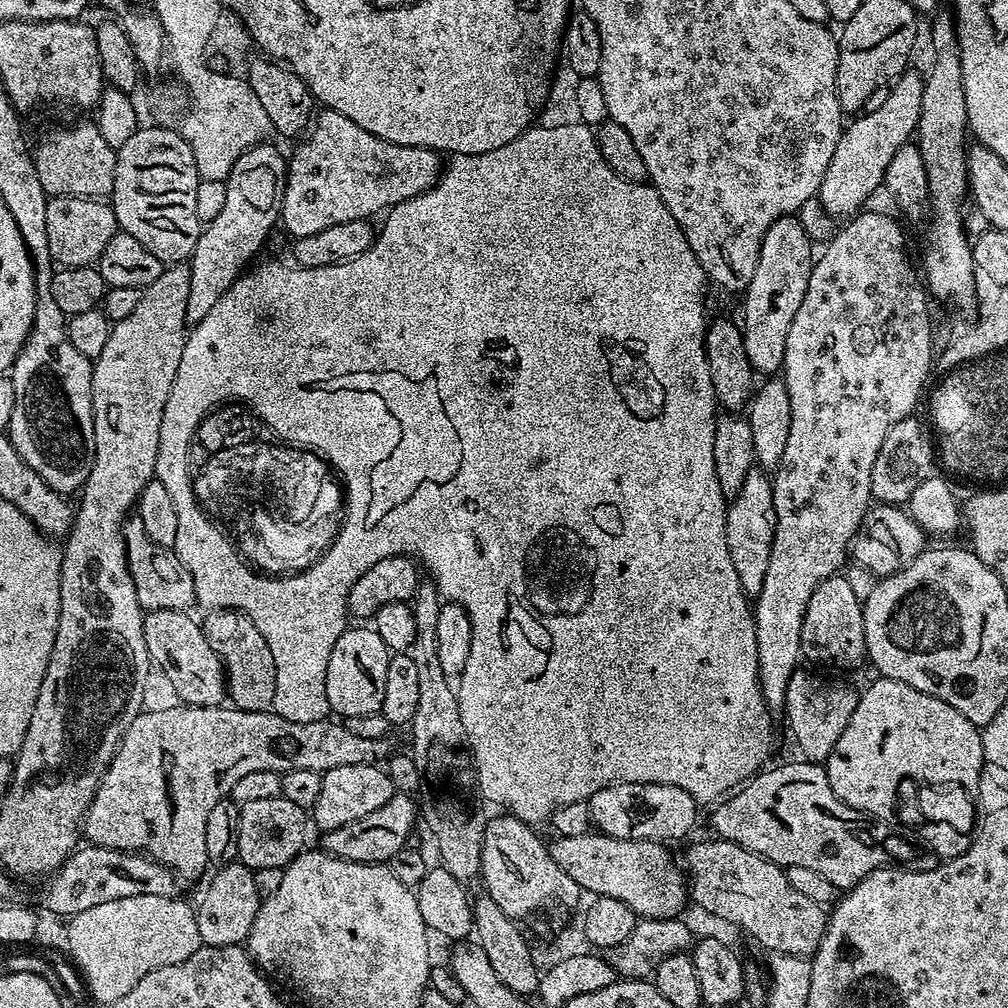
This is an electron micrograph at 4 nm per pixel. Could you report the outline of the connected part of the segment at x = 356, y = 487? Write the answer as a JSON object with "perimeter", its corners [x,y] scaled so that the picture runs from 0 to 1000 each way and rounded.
{"perimeter":[[[564,121],[564,122],[563,122],[563,123],[563,123],[563,124],[562,124],[562,125],[550,125],[550,126],[549,126],[549,127],[538,127],[538,126],[535,126],[535,125],[528,125],[528,126],[525,126],[525,128],[524,128],[524,130],[523,130],[523,131],[520,131],[520,132],[519,132],[519,133],[517,133],[517,135],[515,135],[515,136],[514,136],[514,137],[510,137],[510,141],[502,141],[502,145],[494,145],[494,149],[482,149],[482,153],[458,153],[458,154],[457,154],[457,155],[448,155],[448,156],[447,156],[447,158],[445,158],[445,160],[446,160],[446,161],[445,161],[445,163],[444,163],[444,160],[443,160],[443,163],[442,163],[442,166],[441,166],[441,167],[440,167],[440,168],[439,168],[439,171],[438,171],[438,174],[438,174],[438,176],[437,176],[437,178],[436,178],[436,179],[434,179],[434,180],[433,180],[433,183],[432,183],[432,184],[431,184],[431,186],[429,186],[429,187],[428,187],[428,188],[427,188],[427,188],[423,188],[423,189],[422,189],[422,190],[420,190],[420,191],[419,191],[419,192],[415,192],[415,193],[414,193],[414,194],[412,194],[412,195],[411,195],[411,196],[407,196],[407,197],[406,197],[406,198],[404,198],[404,199],[403,199],[403,200],[399,200],[399,201],[398,201],[398,202],[392,202],[392,204],[390,204],[390,205],[389,205],[389,206],[386,206],[386,207],[385,207],[385,209],[384,209],[384,211],[383,211],[383,213],[382,213],[382,214],[381,214],[381,215],[380,215],[380,218],[381,218],[381,217],[382,217],[382,218],[381,218],[381,227],[380,227],[380,226],[379,226],[379,225],[378,225],[378,226],[377,226],[377,227],[376,227],[376,230],[375,230],[375,233],[374,233],[374,236],[373,236],[373,238],[372,238],[372,239],[371,239],[371,241],[369,241],[369,243],[368,243],[368,244],[367,244],[367,248],[363,248],[363,249],[362,249],[362,250],[360,250],[360,251],[359,251],[359,252],[355,252],[355,256],[351,256],[351,257],[350,257],[350,258],[344,258],[344,259],[343,259],[343,260],[335,260],[335,261],[334,261],[334,262],[328,262],[328,263],[327,263],[327,264],[312,264],[312,265],[311,265],[311,266],[299,266],[299,265],[297,265],[297,264],[291,264],[291,263],[290,263],[290,262],[289,262],[289,261],[286,261],[286,262],[287,262],[287,263],[286,263],[286,262],[281,262],[281,260],[280,260],[280,259],[278,259],[278,258],[266,258],[266,259],[264,259],[264,260],[263,260],[263,262],[258,262],[258,261],[255,261],[255,262],[254,262],[254,263],[253,263],[253,265],[251,265],[251,266],[250,266],[250,267],[249,267],[249,268],[246,268],[246,269],[243,269],[243,270],[242,270],[242,271],[241,271],[241,272],[240,272],[240,273],[238,273],[238,275],[236,275],[236,277],[235,277],[235,278],[234,278],[234,279],[232,279],[232,280],[231,280],[231,282],[230,282],[230,283],[229,283],[229,284],[228,284],[228,288],[224,288],[224,290],[223,290],[223,291],[222,291],[222,292],[220,292],[220,296],[217,296],[217,297],[216,297],[216,300],[215,300],[215,301],[213,301],[213,303],[212,303],[212,304],[211,304],[211,305],[209,305],[209,307],[208,307],[208,312],[206,312],[206,313],[205,313],[205,313],[204,313],[204,315],[201,315],[201,316],[200,316],[200,317],[199,317],[199,318],[196,318],[196,319],[195,319],[195,320],[194,320],[194,322],[193,322],[193,323],[192,323],[192,324],[191,324],[191,325],[190,325],[190,326],[189,326],[189,328],[188,328],[188,329],[187,329],[187,330],[186,330],[186,333],[185,333],[185,336],[184,336],[184,338],[183,338],[183,346],[182,346],[182,347],[181,347],[181,359],[177,359],[177,371],[176,371],[176,372],[175,372],[175,374],[174,374],[174,375],[173,375],[173,383],[172,383],[172,384],[171,384],[171,386],[170,386],[170,387],[169,387],[169,393],[168,393],[168,394],[167,394],[167,395],[165,395],[165,403],[164,403],[164,404],[163,404],[163,406],[162,406],[162,407],[161,407],[161,427],[157,427],[157,438],[177,438],[177,437],[181,437],[181,435],[185,435],[185,436],[186,436],[186,437],[188,437],[188,438],[189,438],[189,436],[188,436],[188,434],[187,434],[187,429],[190,429],[190,421],[194,421],[194,413],[198,413],[198,409],[202,409],[202,405],[206,405],[206,401],[210,401],[210,397],[218,397],[218,393],[227,393],[227,391],[233,391],[233,392],[234,392],[234,393],[246,393],[246,397],[250,397],[250,401],[254,401],[254,405],[258,405],[258,409],[262,409],[262,413],[266,413],[266,417],[270,417],[270,421],[274,421],[274,423],[275,423],[275,424],[278,424],[278,426],[279,426],[279,428],[282,428],[282,429],[283,429],[283,431],[285,431],[285,433],[286,433],[286,434],[287,434],[287,435],[288,435],[288,436],[289,436],[289,438],[291,438],[291,438],[294,438],[294,439],[298,439],[298,438],[301,438],[301,439],[303,439],[303,440],[305,440],[305,441],[307,441],[307,442],[313,442],[313,443],[313,443],[313,444],[316,444],[316,445],[318,445],[318,446],[319,446],[319,447],[320,447],[320,449],[324,449],[324,450],[325,450],[325,452],[327,452],[327,453],[328,453],[328,454],[329,454],[329,456],[333,456],[333,460],[335,460],[335,461],[336,461],[336,462],[337,462],[337,464],[340,464],[340,465],[341,465],[341,468],[342,468],[342,470],[343,470],[343,478],[342,478],[342,479],[341,479],[341,483],[342,483],[342,485],[343,485],[343,511],[342,511],[342,513],[341,513],[341,515],[340,515],[340,517],[339,517],[339,519],[338,519],[338,521],[337,521],[337,528],[336,528],[336,530],[334,530],[334,531],[333,531],[333,535],[332,535],[332,536],[331,536],[331,538],[330,538],[330,540],[329,540],[329,541],[328,541],[328,542],[327,542],[327,550],[326,550],[326,551],[324,551],[324,553],[323,553],[323,554],[322,554],[322,555],[321,555],[321,556],[320,556],[320,559],[317,559],[317,561],[316,561],[316,562],[313,562],[313,561],[312,561],[312,560],[309,560],[309,561],[308,561],[308,562],[307,562],[307,563],[303,563],[303,564],[301,564],[301,565],[298,565],[298,566],[296,566],[296,568],[294,568],[294,569],[293,569],[293,570],[287,570],[287,569],[278,569],[278,570],[275,570],[275,571],[273,571],[273,570],[268,570],[268,571],[259,571],[259,570],[258,570],[258,568],[257,568],[257,567],[253,567],[253,566],[252,566],[252,565],[247,565],[247,563],[242,563],[242,560],[238,560],[238,556],[234,556],[234,548],[230,548],[230,543],[228,543],[228,541],[226,541],[226,536],[222,536],[222,532],[221,532],[221,530],[220,530],[220,526],[219,526],[219,525],[218,525],[218,522],[216,522],[216,521],[214,521],[214,520],[213,520],[213,519],[212,519],[212,518],[210,518],[210,517],[208,517],[208,516],[207,516],[207,515],[205,515],[205,514],[204,514],[204,510],[202,510],[202,509],[200,509],[200,507],[199,507],[199,503],[197,503],[197,504],[192,504],[192,506],[188,506],[188,508],[179,508],[179,509],[177,509],[177,534],[173,534],[173,547],[174,547],[174,550],[175,550],[175,552],[176,552],[176,553],[177,553],[177,554],[178,554],[178,555],[179,555],[179,557],[180,557],[180,558],[181,558],[181,562],[185,562],[185,565],[188,565],[188,569],[189,569],[189,570],[190,570],[190,572],[191,572],[191,573],[192,573],[192,585],[193,585],[193,586],[194,586],[194,594],[195,594],[195,596],[197,596],[197,598],[198,598],[198,599],[199,599],[199,600],[200,600],[200,599],[201,599],[201,598],[202,598],[202,599],[203,599],[203,600],[202,600],[202,601],[201,601],[201,602],[202,602],[202,603],[203,603],[203,604],[206,604],[206,605],[209,605],[209,604],[211,604],[211,603],[233,603],[233,604],[235,604],[235,605],[237,605],[237,606],[239,606],[239,607],[242,607],[242,608],[244,608],[244,609],[245,609],[245,611],[246,611],[246,612],[247,612],[247,613],[248,613],[248,614],[250,614],[250,616],[251,616],[251,617],[252,617],[252,621],[256,621],[256,629],[260,629],[260,633],[264,633],[264,641],[268,641],[268,649],[269,649],[269,650],[270,650],[270,651],[271,651],[271,653],[272,653],[272,661],[273,661],[273,662],[274,662],[274,688],[273,688],[273,688],[272,688],[272,696],[271,696],[271,697],[270,697],[270,700],[269,700],[269,705],[271,705],[271,706],[275,706],[275,708],[277,708],[277,709],[278,709],[278,710],[279,710],[279,711],[280,711],[280,712],[284,712],[284,713],[285,713],[285,714],[287,714],[287,715],[288,715],[288,716],[315,716],[315,715],[316,715],[316,714],[320,714],[320,713],[322,713],[322,711],[324,711],[324,710],[325,710],[325,709],[326,709],[326,706],[327,706],[327,703],[326,703],[326,701],[325,701],[325,693],[324,693],[324,692],[323,692],[323,660],[325,660],[325,659],[326,659],[326,657],[327,657],[327,645],[331,645],[331,637],[332,637],[332,636],[333,636],[333,632],[334,632],[334,630],[335,630],[335,622],[334,622],[334,623],[333,623],[333,615],[337,615],[337,614],[339,614],[339,613],[340,613],[340,611],[342,611],[342,612],[344,612],[344,611],[345,611],[345,610],[346,610],[346,605],[345,605],[345,590],[346,590],[346,589],[347,589],[347,585],[348,585],[348,584],[349,584],[349,582],[350,582],[350,581],[351,581],[351,577],[355,577],[355,573],[359,573],[359,569],[360,569],[360,568],[361,568],[361,567],[362,567],[362,566],[363,566],[363,565],[367,565],[367,562],[371,562],[371,558],[379,558],[379,554],[387,554],[387,553],[388,553],[388,552],[404,552],[404,553],[406,553],[406,554],[408,554],[408,555],[409,555],[409,556],[410,556],[410,557],[413,557],[413,558],[416,558],[416,559],[417,559],[417,560],[418,560],[418,561],[420,561],[420,560],[419,560],[419,559],[421,559],[421,560],[422,560],[422,562],[423,562],[423,563],[425,563],[425,567],[426,567],[426,569],[427,569],[427,570],[429,570],[429,571],[430,571],[430,573],[431,573],[431,574],[433,574],[433,583],[434,583],[434,585],[435,585],[435,586],[437,586],[437,587],[438,587],[438,589],[438,589],[438,590],[440,590],[440,592],[439,592],[439,594],[440,594],[440,595],[441,595],[441,596],[444,596],[444,597],[447,597],[447,598],[450,598],[450,599],[456,599],[456,600],[458,600],[458,602],[460,602],[460,604],[461,604],[461,605],[462,605],[462,609],[463,609],[463,610],[464,610],[464,612],[465,612],[465,613],[466,613],[466,621],[467,621],[467,622],[468,622],[468,632],[467,632],[467,633],[466,633],[466,653],[462,653],[462,665],[458,665],[458,669],[457,669],[457,670],[456,670],[456,672],[455,672],[455,673],[454,673],[454,678],[453,678],[453,679],[452,679],[452,680],[451,680],[451,684],[452,684],[452,691],[453,691],[453,692],[454,692],[454,704],[458,704],[458,720],[462,720],[462,732],[463,732],[463,733],[464,733],[464,739],[465,739],[465,740],[466,740],[466,744],[467,744],[467,745],[468,745],[468,757],[469,757],[469,759],[470,759],[470,761],[471,761],[471,764],[472,764],[472,781],[473,781],[473,783],[474,783],[474,786],[475,786],[475,789],[476,789],[476,790],[477,790],[477,791],[479,791],[479,793],[480,793],[480,794],[481,794],[481,795],[483,795],[483,797],[484,797],[484,798],[485,798],[485,799],[487,799],[487,798],[486,798],[486,797],[488,797],[488,798],[493,798],[493,800],[494,800],[494,801],[496,801],[496,802],[493,802],[493,803],[496,803],[496,804],[502,804],[502,806],[503,806],[503,809],[505,809],[505,810],[512,810],[512,811],[514,811],[514,812],[515,812],[515,813],[516,813],[516,813],[521,813],[521,815],[522,815],[522,816],[524,816],[524,817],[526,817],[526,818],[529,818],[529,819],[532,819],[532,818],[535,818],[535,816],[534,816],[534,815],[535,815],[535,813],[540,813],[540,814],[543,814],[543,813],[544,813],[544,813],[545,813],[545,812],[546,812],[546,811],[548,811],[548,809],[549,809],[549,808],[550,808],[550,804],[554,804],[554,803],[555,803],[555,802],[557,802],[557,801],[558,801],[558,800],[565,800],[565,796],[582,796],[582,794],[583,794],[583,793],[585,793],[585,791],[587,791],[587,790],[588,790],[588,789],[589,789],[589,788],[593,788],[593,784],[597,784],[597,783],[598,783],[598,782],[600,782],[600,781],[601,781],[601,780],[609,780],[609,779],[610,779],[610,778],[620,778],[620,777],[621,777],[621,776],[637,776],[637,777],[638,777],[638,778],[656,778],[656,779],[657,779],[657,780],[674,780],[674,781],[675,781],[675,782],[676,782],[676,784],[682,784],[682,783],[683,783],[683,774],[688,774],[688,789],[688,789],[688,790],[687,790],[687,791],[688,791],[688,792],[688,792],[688,793],[690,793],[690,794],[691,794],[691,796],[698,796],[698,794],[705,794],[705,796],[710,796],[710,795],[713,795],[713,794],[714,794],[714,793],[715,793],[715,792],[718,792],[718,791],[721,791],[721,790],[722,790],[722,789],[723,789],[723,787],[725,787],[725,786],[726,786],[726,785],[727,785],[727,784],[730,784],[730,783],[733,783],[733,782],[734,782],[734,781],[735,781],[735,779],[737,779],[737,778],[738,778],[738,777],[739,777],[739,776],[741,776],[741,775],[743,775],[743,774],[745,774],[745,773],[746,773],[746,771],[747,771],[747,770],[749,770],[749,769],[750,769],[750,767],[751,767],[751,766],[753,766],[753,765],[755,765],[755,763],[757,763],[757,762],[758,762],[758,761],[759,761],[759,759],[761,759],[761,758],[762,758],[762,757],[763,757],[763,755],[762,755],[762,756],[761,756],[761,754],[762,754],[762,749],[764,749],[764,748],[765,748],[765,746],[766,746],[766,710],[767,710],[767,707],[766,707],[766,706],[765,706],[765,705],[764,705],[764,704],[763,704],[763,702],[762,702],[762,701],[761,701],[761,700],[760,700],[760,696],[759,696],[759,695],[758,695],[758,693],[757,693],[757,692],[756,692],[756,685],[755,685],[755,684],[754,684],[754,666],[753,666],[753,665],[752,665],[752,629],[751,629],[751,628],[750,628],[750,613],[749,613],[749,610],[748,610],[748,603],[747,603],[747,600],[746,600],[746,599],[745,599],[745,598],[744,598],[744,592],[742,592],[742,590],[741,590],[741,589],[739,589],[739,587],[738,587],[738,586],[737,586],[737,585],[736,585],[736,577],[734,577],[734,576],[733,576],[733,575],[732,575],[732,569],[730,569],[730,568],[729,568],[729,567],[728,567],[728,558],[726,558],[726,557],[725,557],[725,556],[724,556],[724,542],[720,542],[720,510],[721,510],[721,509],[722,509],[722,501],[723,501],[723,497],[721,497],[721,496],[719,496],[719,495],[718,495],[718,491],[717,491],[717,490],[716,490],[716,482],[712,482],[712,470],[708,470],[708,423],[709,423],[709,422],[710,422],[710,414],[711,414],[711,412],[712,412],[712,402],[711,402],[711,400],[710,400],[710,392],[709,392],[709,391],[708,391],[708,383],[707,383],[707,382],[706,382],[706,376],[705,376],[705,375],[704,375],[704,363],[703,363],[703,362],[702,362],[702,356],[701,356],[701,355],[700,355],[700,347],[699,347],[699,346],[698,346],[698,334],[699,334],[699,332],[700,332],[700,330],[701,330],[701,328],[702,328],[702,322],[703,322],[703,320],[704,320],[704,313],[701,313],[701,312],[700,312],[700,311],[698,311],[698,282],[699,282],[699,283],[700,283],[700,275],[699,275],[699,272],[698,272],[698,269],[697,269],[697,268],[696,268],[696,264],[695,264],[695,263],[694,263],[694,261],[693,261],[693,260],[692,260],[692,256],[688,256],[688,252],[688,252],[688,251],[687,251],[687,249],[686,249],[686,248],[685,248],[685,240],[681,240],[681,232],[677,232],[677,228],[676,228],[676,227],[675,227],[675,225],[674,225],[674,224],[673,224],[673,220],[669,220],[669,212],[665,212],[665,208],[664,208],[664,207],[663,207],[663,205],[662,205],[662,204],[661,204],[661,200],[657,200],[657,196],[656,196],[656,195],[655,195],[655,193],[654,193],[654,192],[653,192],[653,188],[652,188],[652,188],[651,188],[651,187],[649,187],[649,186],[647,186],[647,184],[646,184],[646,182],[643,182],[643,181],[640,181],[640,182],[638,182],[638,183],[634,183],[634,182],[633,182],[633,181],[625,181],[625,180],[624,180],[624,179],[622,179],[622,178],[621,178],[621,177],[617,177],[617,176],[616,176],[616,175],[614,175],[614,174],[613,174],[613,173],[609,173],[609,169],[605,169],[605,165],[601,165],[601,157],[597,157],[597,153],[596,153],[596,151],[595,151],[595,150],[593,150],[593,141],[592,141],[592,140],[591,140],[591,132],[590,132],[590,130],[588,130],[588,128],[587,128],[587,127],[586,127],[586,126],[584,126],[584,124],[582,124],[582,123],[577,123],[577,122],[574,122],[574,121]]]}

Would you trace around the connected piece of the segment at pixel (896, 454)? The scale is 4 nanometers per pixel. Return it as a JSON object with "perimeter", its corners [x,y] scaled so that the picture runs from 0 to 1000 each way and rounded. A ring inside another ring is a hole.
{"perimeter":[[[908,412],[900,413],[891,423],[883,426],[875,438],[875,446],[871,446],[871,454],[867,454],[867,466],[863,466],[863,482],[866,497],[875,500],[900,501],[903,490],[919,474],[926,471],[927,433],[924,428]],[[921,428],[921,429],[920,429]]]}

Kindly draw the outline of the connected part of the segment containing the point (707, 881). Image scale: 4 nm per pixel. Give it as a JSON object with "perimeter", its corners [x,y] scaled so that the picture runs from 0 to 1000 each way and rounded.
{"perimeter":[[[705,832],[688,838],[683,845],[681,865],[685,870],[686,892],[691,893],[704,908],[731,917],[756,939],[763,940],[763,945],[805,949],[821,922],[822,906],[818,898],[788,883],[774,858],[732,839],[727,833]]]}

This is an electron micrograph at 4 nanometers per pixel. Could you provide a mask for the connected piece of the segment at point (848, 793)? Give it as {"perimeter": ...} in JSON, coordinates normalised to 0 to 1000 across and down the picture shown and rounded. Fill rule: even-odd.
{"perimeter":[[[869,673],[861,684],[853,687],[851,700],[847,700],[847,708],[843,708],[843,716],[839,716],[839,724],[835,724],[831,740],[827,740],[821,749],[821,778],[831,793],[839,796],[839,800],[882,819],[891,819],[894,829],[908,831],[910,834],[929,829],[935,840],[944,841],[948,837],[947,819],[933,817],[929,811],[940,806],[939,800],[933,798],[933,782],[953,782],[962,788],[970,787],[970,772],[978,756],[972,727],[973,723],[954,712],[946,700],[923,688],[915,688],[915,685],[907,685],[907,681],[899,681],[899,677]],[[916,790],[921,793],[921,806],[925,809],[922,813],[917,811],[915,803],[909,802],[909,794]]]}

